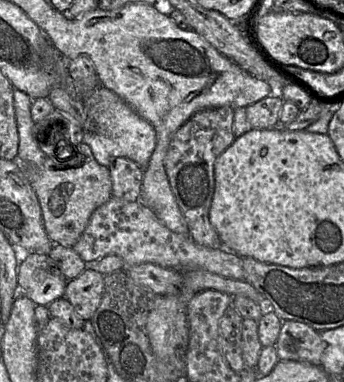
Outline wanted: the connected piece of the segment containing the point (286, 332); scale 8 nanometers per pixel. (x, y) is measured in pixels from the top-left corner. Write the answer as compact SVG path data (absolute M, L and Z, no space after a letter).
M284 320L275 346L281 361L294 360L321 366L325 343L319 332L305 323Z

